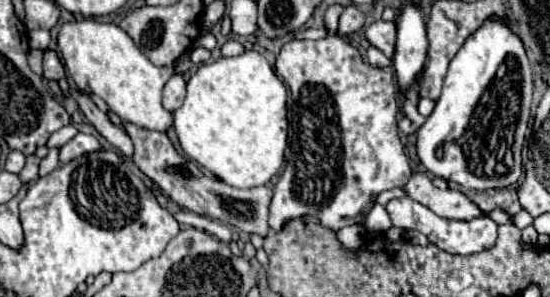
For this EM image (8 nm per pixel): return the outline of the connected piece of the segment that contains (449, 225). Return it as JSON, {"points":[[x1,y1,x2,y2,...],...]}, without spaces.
{"points":[[398,197,392,199,386,205,386,211,394,223,394,227,400,229,416,229,420,233,424,233,428,237,430,243,438,245,442,251,446,253,456,253,456,255,470,255,470,253,480,253,486,249,492,249,496,245,498,239,498,223,490,217,490,215,482,215,482,217,474,217,470,221,456,221,456,219,444,219,440,215,436,215,434,211,430,211,428,207,420,205,418,201,410,199,410,197]]}

